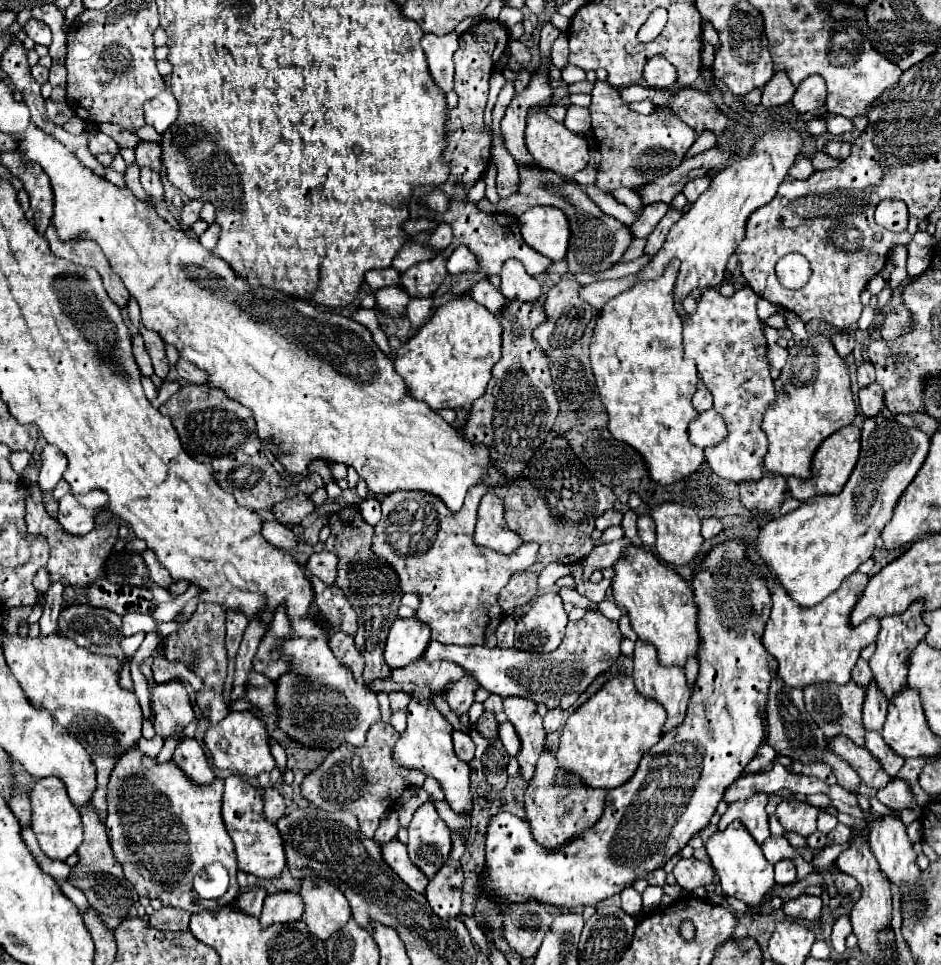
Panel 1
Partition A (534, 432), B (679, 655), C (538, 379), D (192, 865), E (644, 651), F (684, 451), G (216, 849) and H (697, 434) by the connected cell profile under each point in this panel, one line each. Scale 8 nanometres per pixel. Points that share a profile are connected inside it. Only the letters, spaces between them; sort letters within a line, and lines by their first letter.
A C
B
D G
E
F
H

